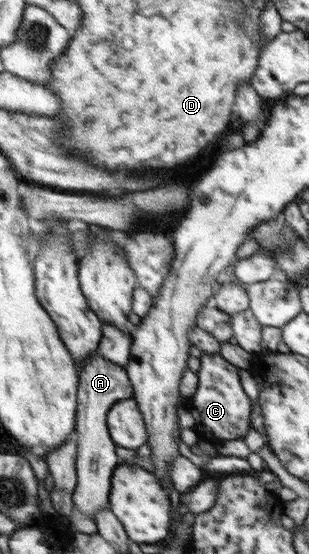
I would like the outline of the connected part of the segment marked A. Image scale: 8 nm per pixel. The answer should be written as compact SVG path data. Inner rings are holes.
M94 351L80 369L79 387L79 424L76 425L78 452L76 460L77 484L73 492L73 506L85 516L94 519L98 509L110 504L111 481L121 460L116 454L115 441L111 438L107 425L107 414L114 405L114 400L132 398L133 386L128 382L126 368L114 364Z

